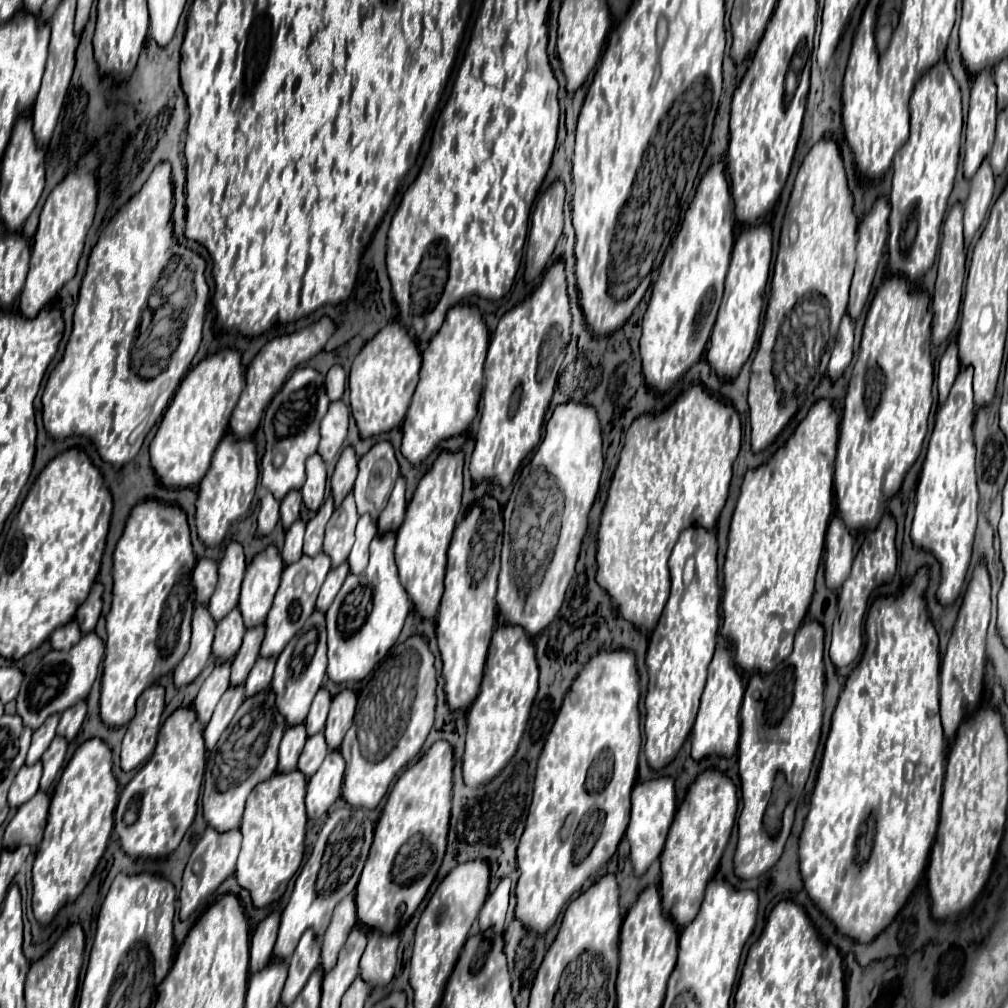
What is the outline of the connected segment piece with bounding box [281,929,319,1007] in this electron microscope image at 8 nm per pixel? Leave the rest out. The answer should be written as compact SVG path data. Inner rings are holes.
M307 929L289 959L289 977L281 993L281 1005L291 1007L291 1003L297 999L301 989L305 987L309 975L319 967L319 939L313 935L311 929Z

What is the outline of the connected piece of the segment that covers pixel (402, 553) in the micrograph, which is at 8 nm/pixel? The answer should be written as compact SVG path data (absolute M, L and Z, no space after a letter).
M443 451L433 467L419 481L417 491L407 507L403 525L397 531L395 561L401 583L407 589L417 613L423 619L435 619L443 595L443 577L447 563L447 549L461 513L463 493L463 453Z

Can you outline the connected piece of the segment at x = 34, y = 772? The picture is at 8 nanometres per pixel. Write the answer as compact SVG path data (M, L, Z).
M35 763L33 767L23 767L11 789L9 789L9 805L11 807L21 807L23 803L27 803L37 791L39 791L39 779L41 779L41 763Z

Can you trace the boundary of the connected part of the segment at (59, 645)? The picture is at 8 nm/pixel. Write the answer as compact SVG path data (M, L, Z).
M71 621L63 627L59 627L53 635L51 635L51 647L55 651L69 651L77 641L81 639L81 631L77 621Z

